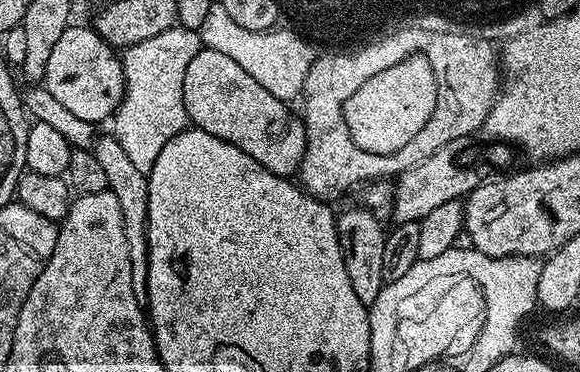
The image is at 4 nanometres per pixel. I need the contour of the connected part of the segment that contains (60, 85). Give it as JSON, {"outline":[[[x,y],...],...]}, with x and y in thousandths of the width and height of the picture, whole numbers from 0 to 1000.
{"outline":[[[124,67],[105,89],[91,142],[84,153],[84,175],[78,185],[72,220],[140,325],[153,325],[166,336],[190,323],[205,293],[212,266],[212,245],[219,237],[219,212],[212,202],[212,164],[200,129],[190,126],[155,70]]]}

